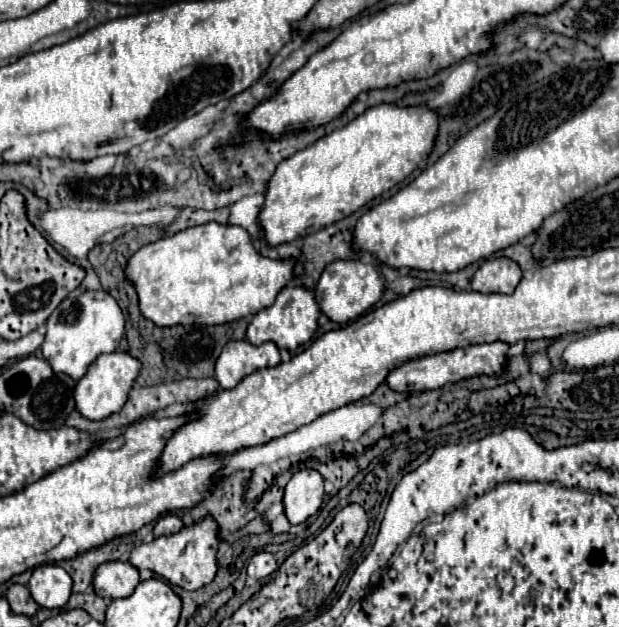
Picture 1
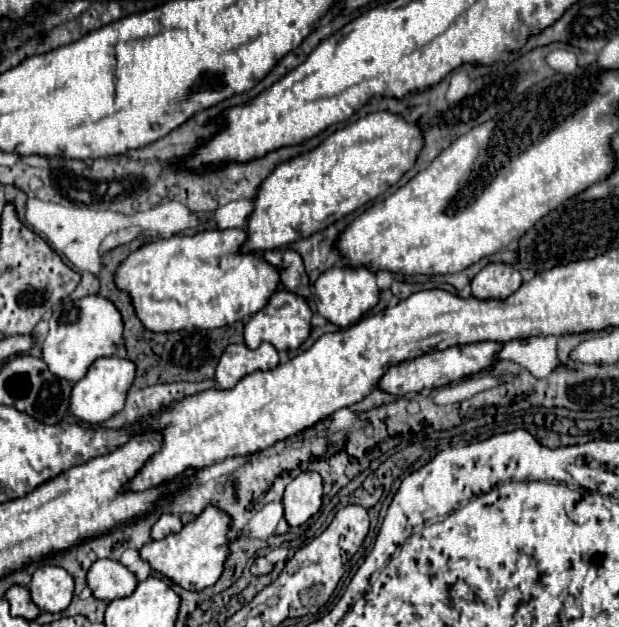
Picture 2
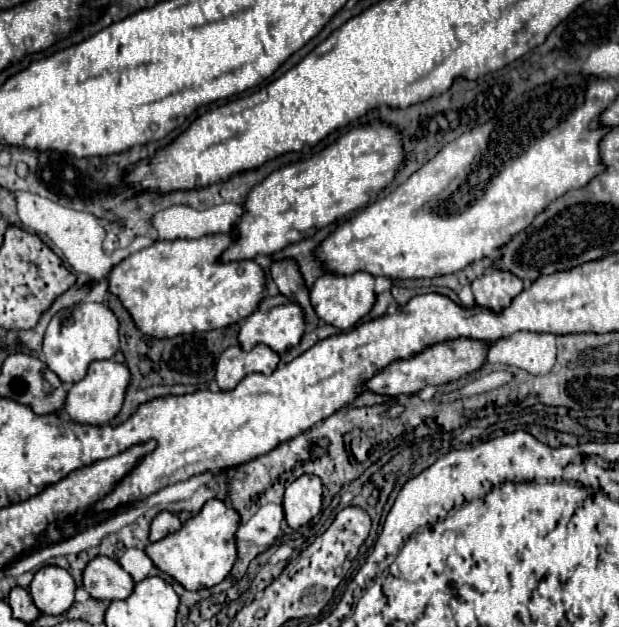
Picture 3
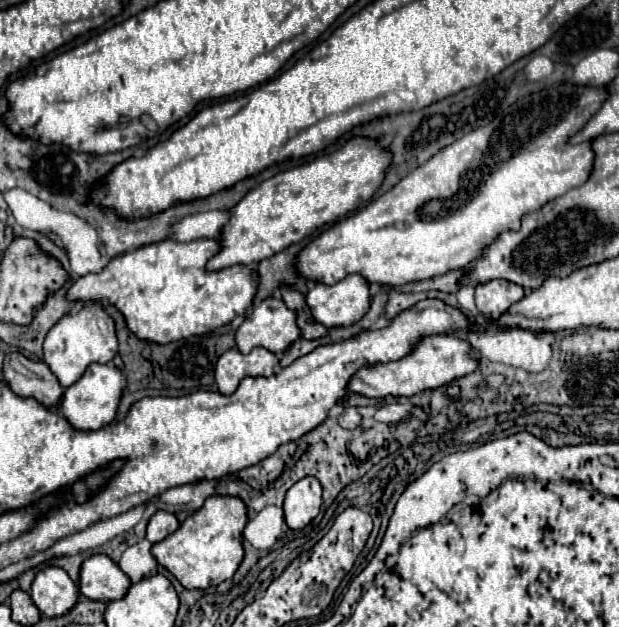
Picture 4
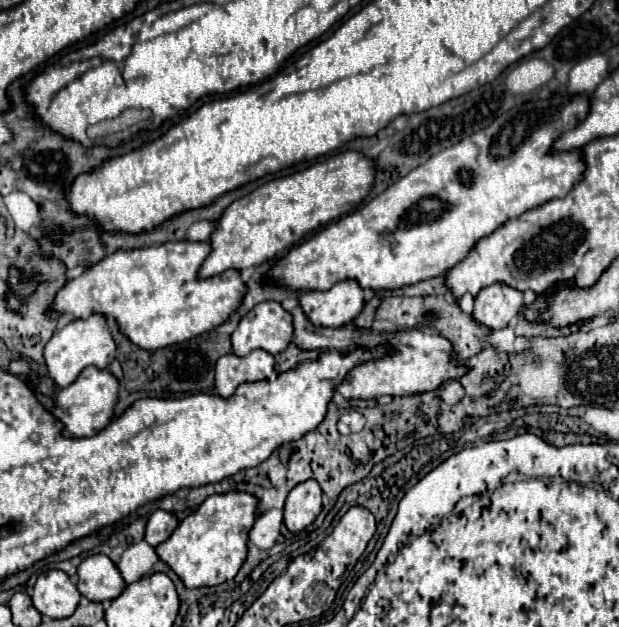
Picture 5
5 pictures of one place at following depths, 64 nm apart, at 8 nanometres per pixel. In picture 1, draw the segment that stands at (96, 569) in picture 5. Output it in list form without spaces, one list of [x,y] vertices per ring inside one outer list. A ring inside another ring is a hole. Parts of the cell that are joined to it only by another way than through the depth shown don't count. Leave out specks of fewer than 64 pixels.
[[[106,562],[94,574],[94,592],[106,600],[128,598],[138,586],[140,576],[128,562]]]

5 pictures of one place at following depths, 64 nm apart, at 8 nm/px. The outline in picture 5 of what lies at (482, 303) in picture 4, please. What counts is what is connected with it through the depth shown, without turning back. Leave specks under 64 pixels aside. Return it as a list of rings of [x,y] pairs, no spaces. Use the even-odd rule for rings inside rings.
[[[496,282],[478,292],[472,314],[480,324],[486,324],[490,328],[504,328],[514,316],[518,316],[522,306],[524,300],[520,290]]]

